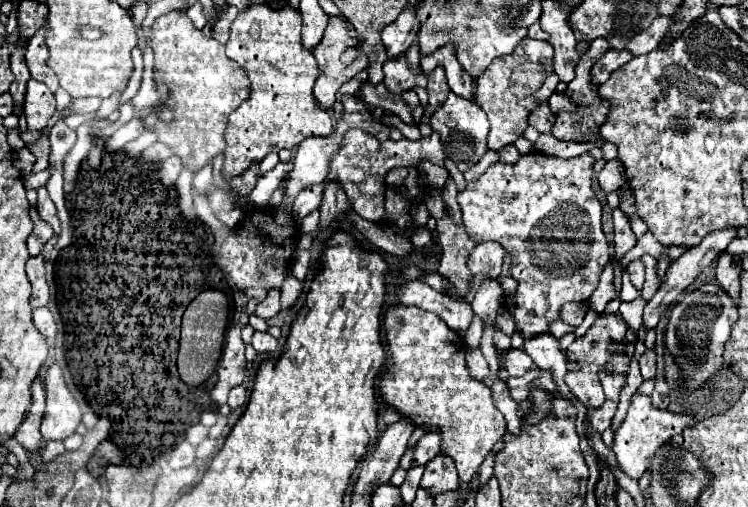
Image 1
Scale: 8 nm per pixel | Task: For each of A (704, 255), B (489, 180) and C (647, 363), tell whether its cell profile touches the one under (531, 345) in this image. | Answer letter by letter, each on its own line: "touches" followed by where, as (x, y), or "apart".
A: apart
B: touches (538, 334)
C: apart

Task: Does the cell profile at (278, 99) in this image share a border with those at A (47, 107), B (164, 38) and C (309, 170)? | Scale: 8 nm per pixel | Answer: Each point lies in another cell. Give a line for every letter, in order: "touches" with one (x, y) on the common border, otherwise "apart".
A: apart
B: touches (246, 75)
C: touches (316, 135)

